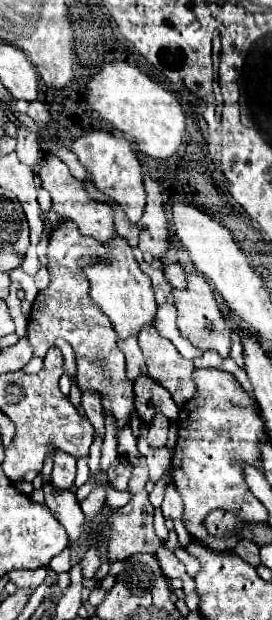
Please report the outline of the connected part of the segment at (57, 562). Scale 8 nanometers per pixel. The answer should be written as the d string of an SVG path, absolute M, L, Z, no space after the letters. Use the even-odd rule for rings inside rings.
M65 549L59 555L51 559L49 563L49 569L53 569L55 573L63 573L63 571L69 571L71 569L71 551Z

